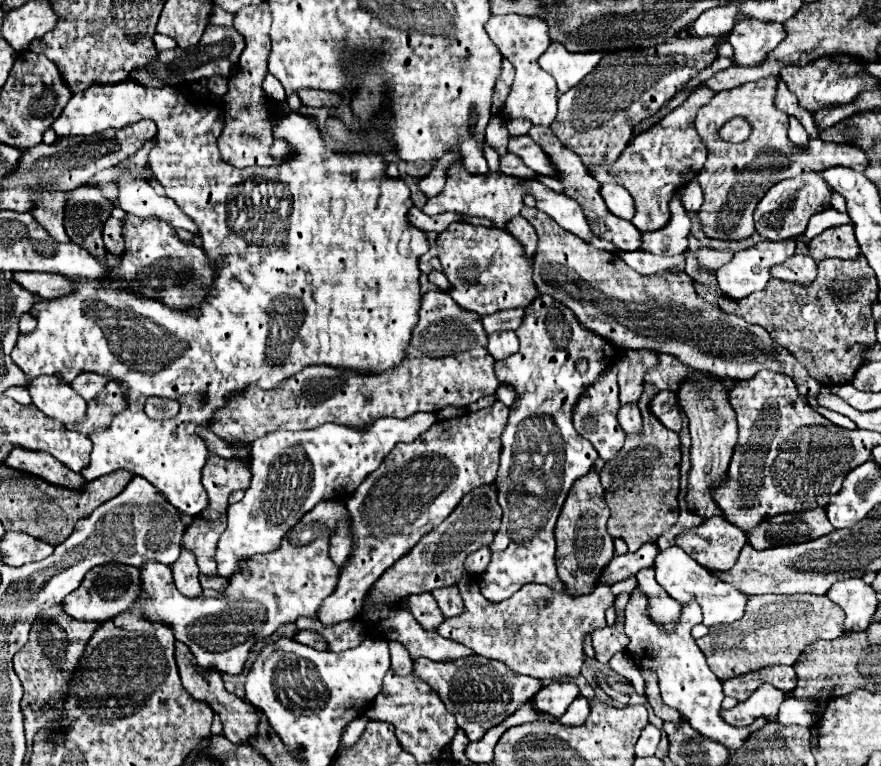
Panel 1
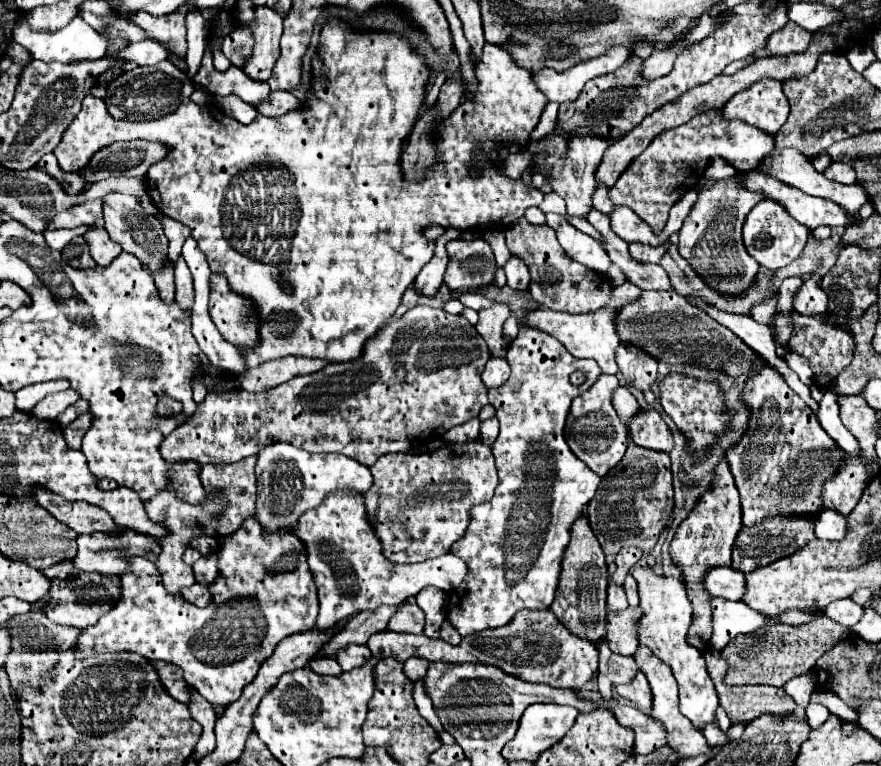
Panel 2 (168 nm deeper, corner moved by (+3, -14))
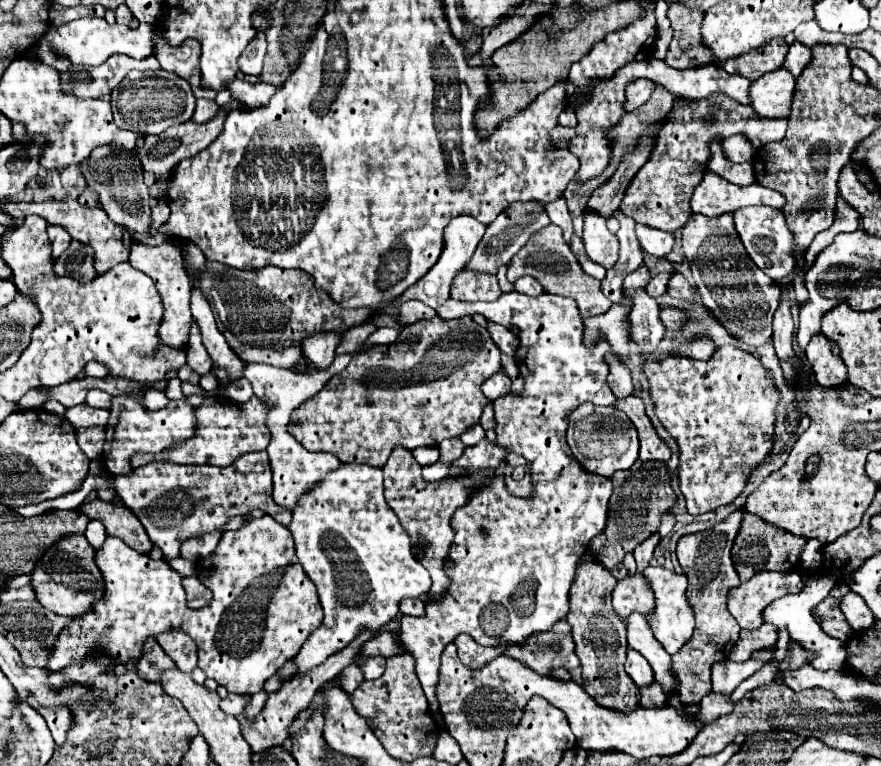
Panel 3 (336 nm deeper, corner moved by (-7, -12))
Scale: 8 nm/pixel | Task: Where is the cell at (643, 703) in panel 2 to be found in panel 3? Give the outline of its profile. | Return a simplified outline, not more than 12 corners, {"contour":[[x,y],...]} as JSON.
{"contour":[[627,650],[625,672],[637,688],[655,682],[639,652]]}

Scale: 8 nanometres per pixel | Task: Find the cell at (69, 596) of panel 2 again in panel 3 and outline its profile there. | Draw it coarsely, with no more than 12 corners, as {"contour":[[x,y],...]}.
{"contour":[[71,534],[31,572],[37,600],[81,618],[103,598],[95,548]]}

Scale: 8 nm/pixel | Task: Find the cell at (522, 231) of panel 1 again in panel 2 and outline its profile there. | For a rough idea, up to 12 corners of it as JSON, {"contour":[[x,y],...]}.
{"contour":[[519,258],[505,264],[507,286],[527,290],[529,270]]}

